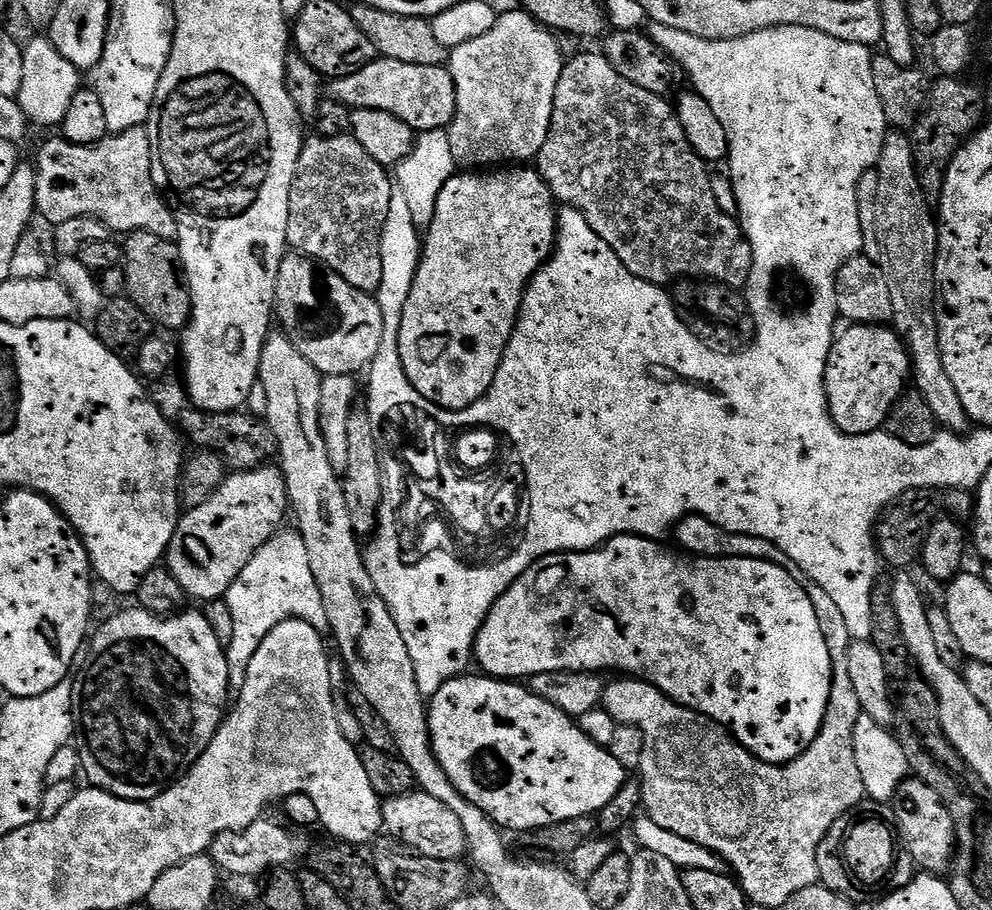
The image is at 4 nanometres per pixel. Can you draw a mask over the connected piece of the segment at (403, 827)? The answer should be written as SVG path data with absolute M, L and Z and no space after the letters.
M417 790L406 796L388 798L383 801L382 807L387 835L399 840L401 844L423 856L439 860L458 860L465 855L466 839L462 822L458 820L454 810L446 807L429 792Z

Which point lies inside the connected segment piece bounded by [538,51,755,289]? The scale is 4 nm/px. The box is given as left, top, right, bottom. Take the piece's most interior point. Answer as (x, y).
(617, 152)

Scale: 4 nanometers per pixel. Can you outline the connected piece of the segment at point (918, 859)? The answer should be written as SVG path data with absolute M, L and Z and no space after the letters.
M909 778L897 790L895 804L894 828L902 841L903 851L911 856L913 865L928 874L947 873L956 859L958 841L954 818L940 795L930 786L926 786L926 782Z

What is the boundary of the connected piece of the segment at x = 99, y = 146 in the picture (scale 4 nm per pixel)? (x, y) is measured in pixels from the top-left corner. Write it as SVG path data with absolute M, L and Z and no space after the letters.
M139 124L125 132L109 134L96 144L75 144L63 138L46 141L40 148L40 158L34 166L37 213L45 216L53 226L70 222L70 218L94 216L97 220L103 220L113 233L149 232L175 241L182 231L182 225L170 207L165 193L160 193L156 189L156 180L152 177L152 164L154 168L158 144L154 139L153 129L152 132L150 129L148 124Z

